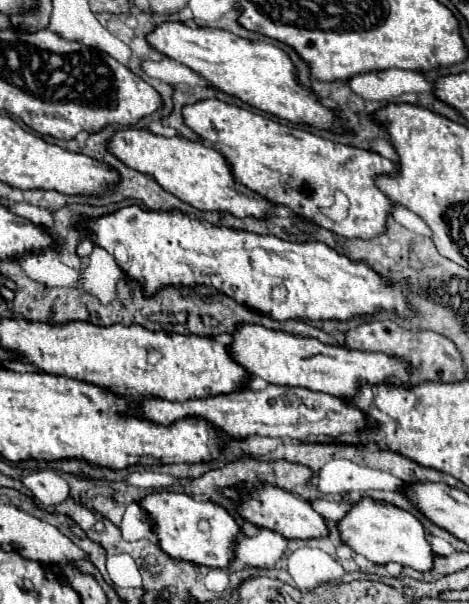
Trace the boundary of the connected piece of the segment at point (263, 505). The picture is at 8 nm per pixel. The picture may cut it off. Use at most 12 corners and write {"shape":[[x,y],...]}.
{"shape":[[284,489],[238,491],[238,513],[286,539],[328,537],[324,517]]}

